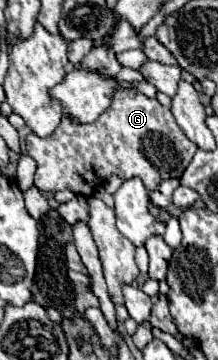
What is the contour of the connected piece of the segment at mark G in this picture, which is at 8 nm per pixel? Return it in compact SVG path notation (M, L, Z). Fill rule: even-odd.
M132 88L116 90L110 108L92 124L74 124L70 118L62 118L52 136L26 136L26 150L38 162L34 186L48 192L68 188L78 196L92 196L110 174L118 174L122 180L138 176L148 190L154 190L166 178L180 178L196 148L176 124L170 108Z

